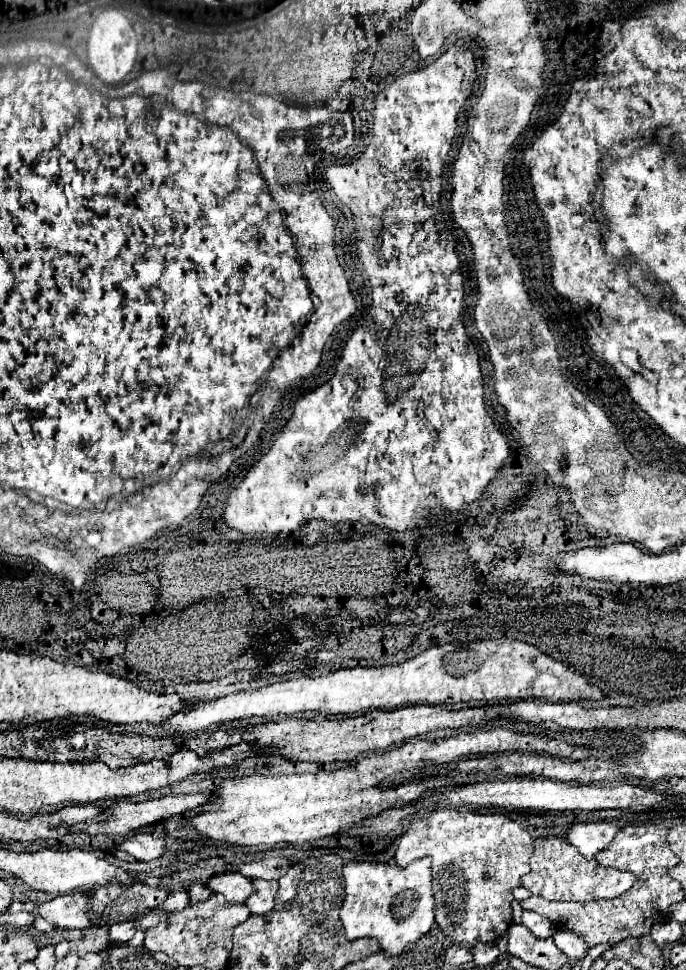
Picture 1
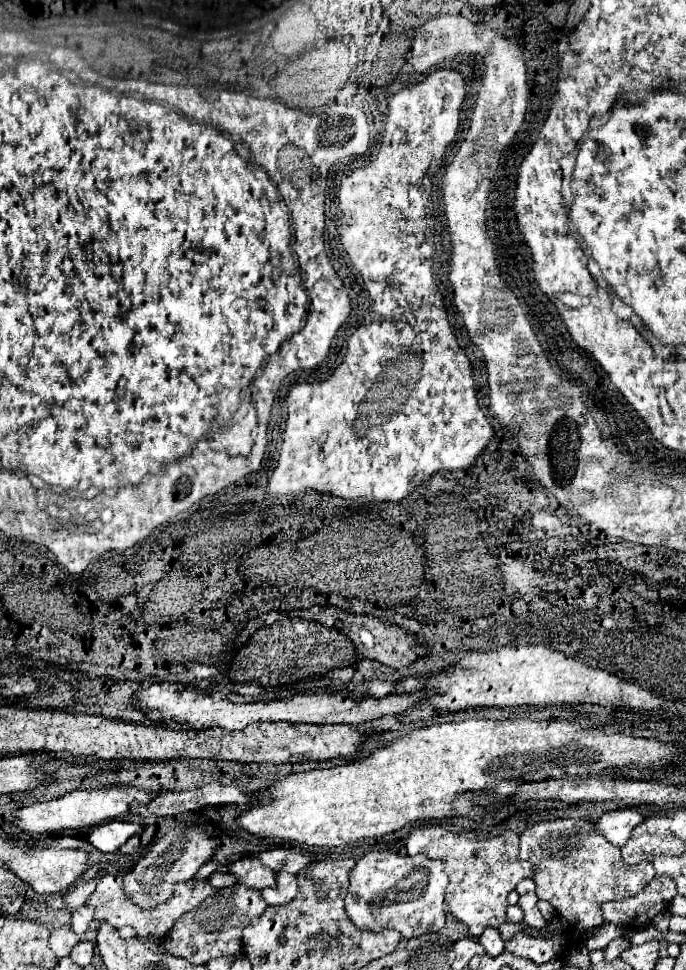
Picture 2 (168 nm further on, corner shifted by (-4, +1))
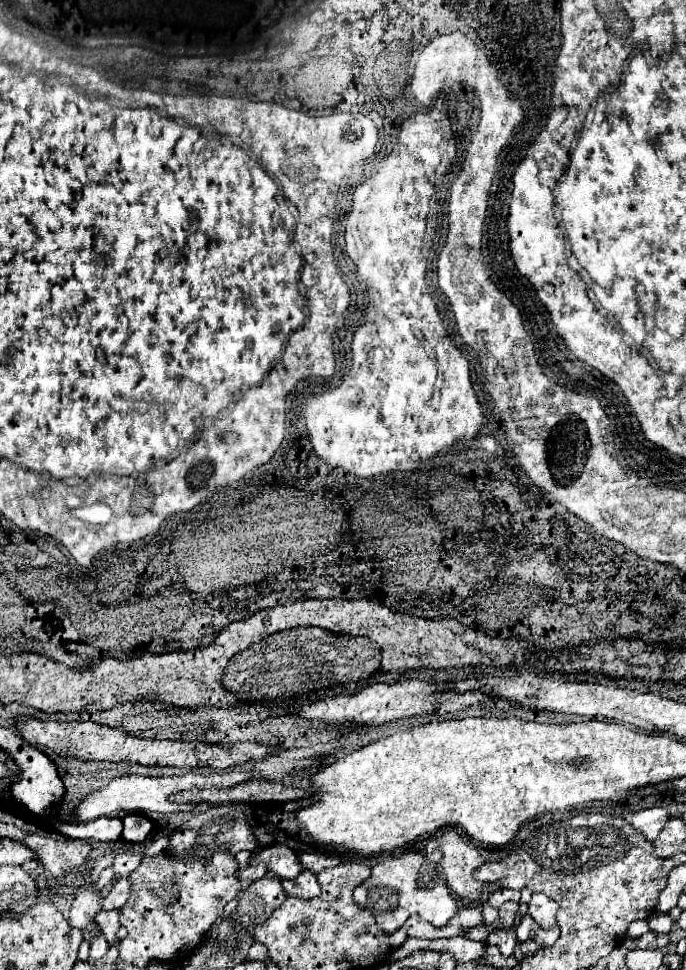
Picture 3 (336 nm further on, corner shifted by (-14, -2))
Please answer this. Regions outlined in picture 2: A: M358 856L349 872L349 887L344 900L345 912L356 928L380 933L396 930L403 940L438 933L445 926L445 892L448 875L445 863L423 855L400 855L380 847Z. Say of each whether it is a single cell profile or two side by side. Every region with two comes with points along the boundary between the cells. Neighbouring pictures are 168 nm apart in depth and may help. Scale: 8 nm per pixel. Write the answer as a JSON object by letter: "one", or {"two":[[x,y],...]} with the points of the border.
{"A":"one"}

